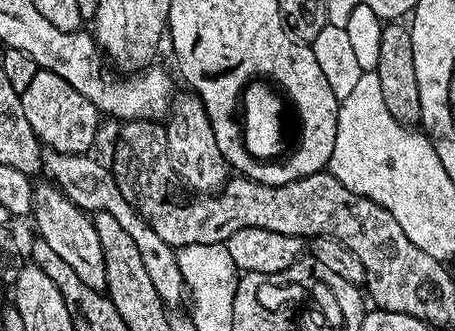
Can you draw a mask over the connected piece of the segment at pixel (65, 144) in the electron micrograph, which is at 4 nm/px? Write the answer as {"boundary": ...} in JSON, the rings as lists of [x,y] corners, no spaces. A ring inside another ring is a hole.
{"boundary":[[[37,69],[33,82],[20,96],[27,123],[42,147],[57,150],[59,154],[88,154],[91,151],[102,115],[94,103],[78,92],[78,88],[70,88],[70,84],[66,84],[62,76],[54,76],[54,72]]]}

